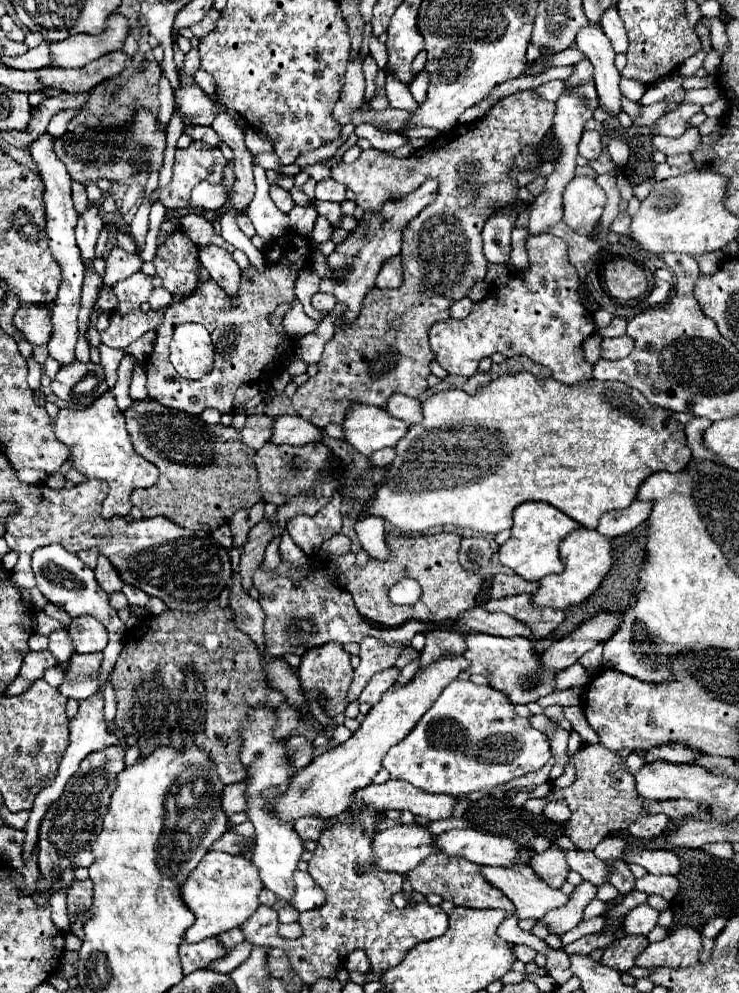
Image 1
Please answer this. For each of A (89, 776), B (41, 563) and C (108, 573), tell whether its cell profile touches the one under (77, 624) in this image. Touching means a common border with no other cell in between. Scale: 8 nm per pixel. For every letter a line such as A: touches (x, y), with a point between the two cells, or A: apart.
A: apart
B: touches (100, 623)
C: apart

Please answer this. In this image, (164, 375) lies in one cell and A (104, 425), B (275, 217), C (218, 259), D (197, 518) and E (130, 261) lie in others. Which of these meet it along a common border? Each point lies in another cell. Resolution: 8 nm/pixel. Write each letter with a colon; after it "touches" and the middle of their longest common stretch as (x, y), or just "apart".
A: apart
B: touches (280, 236)
C: touches (224, 289)
D: touches (174, 409)
E: apart

